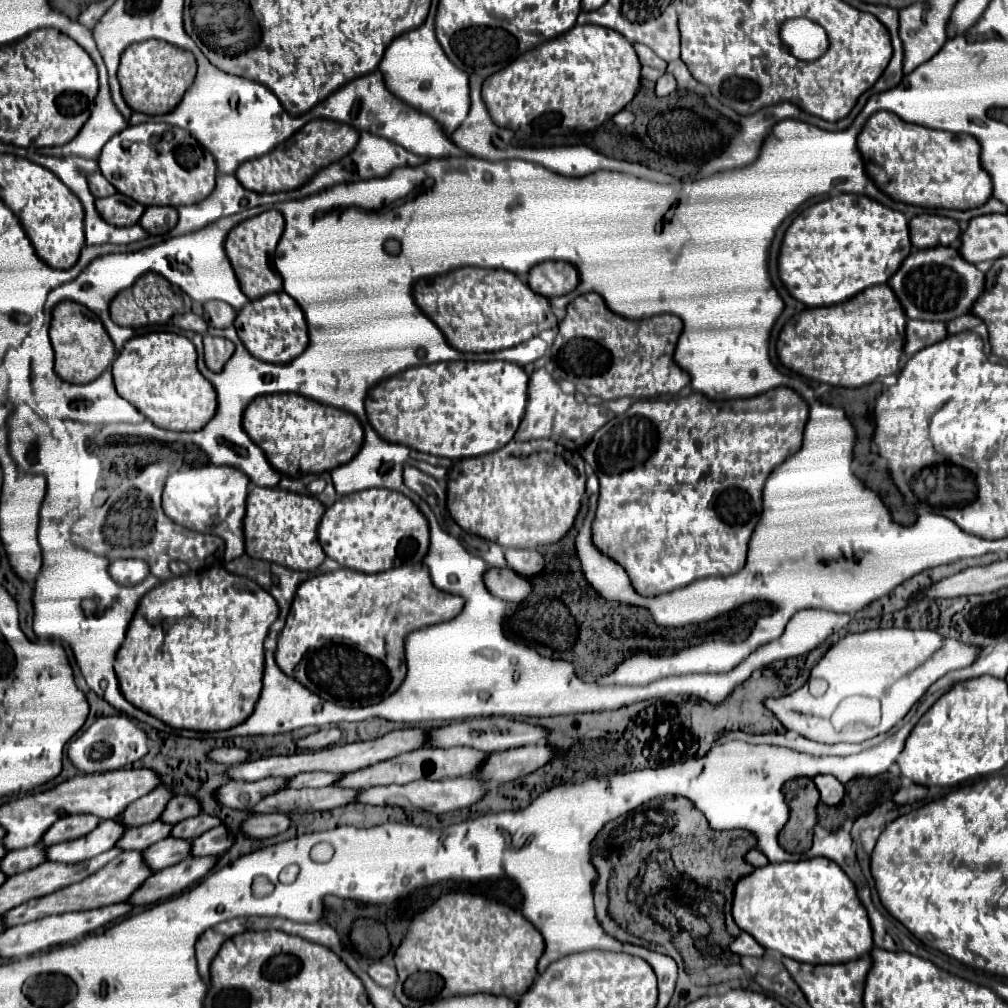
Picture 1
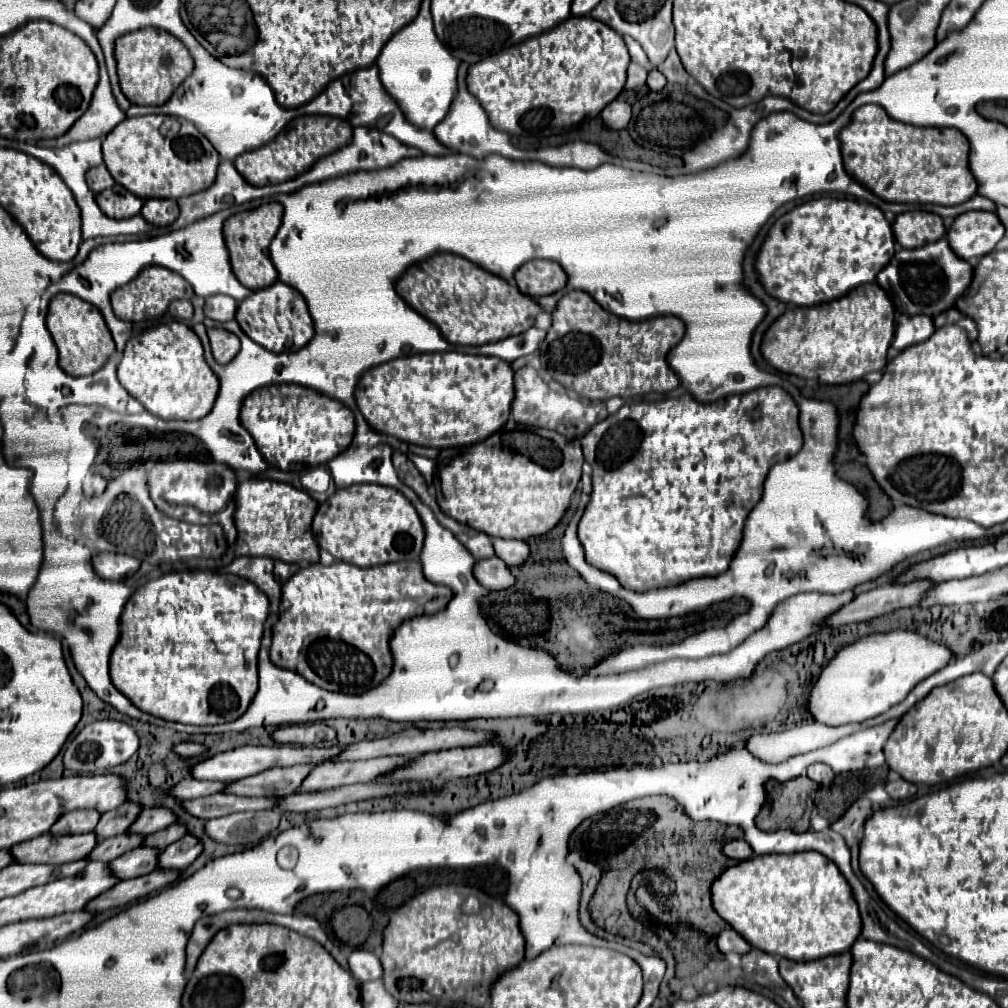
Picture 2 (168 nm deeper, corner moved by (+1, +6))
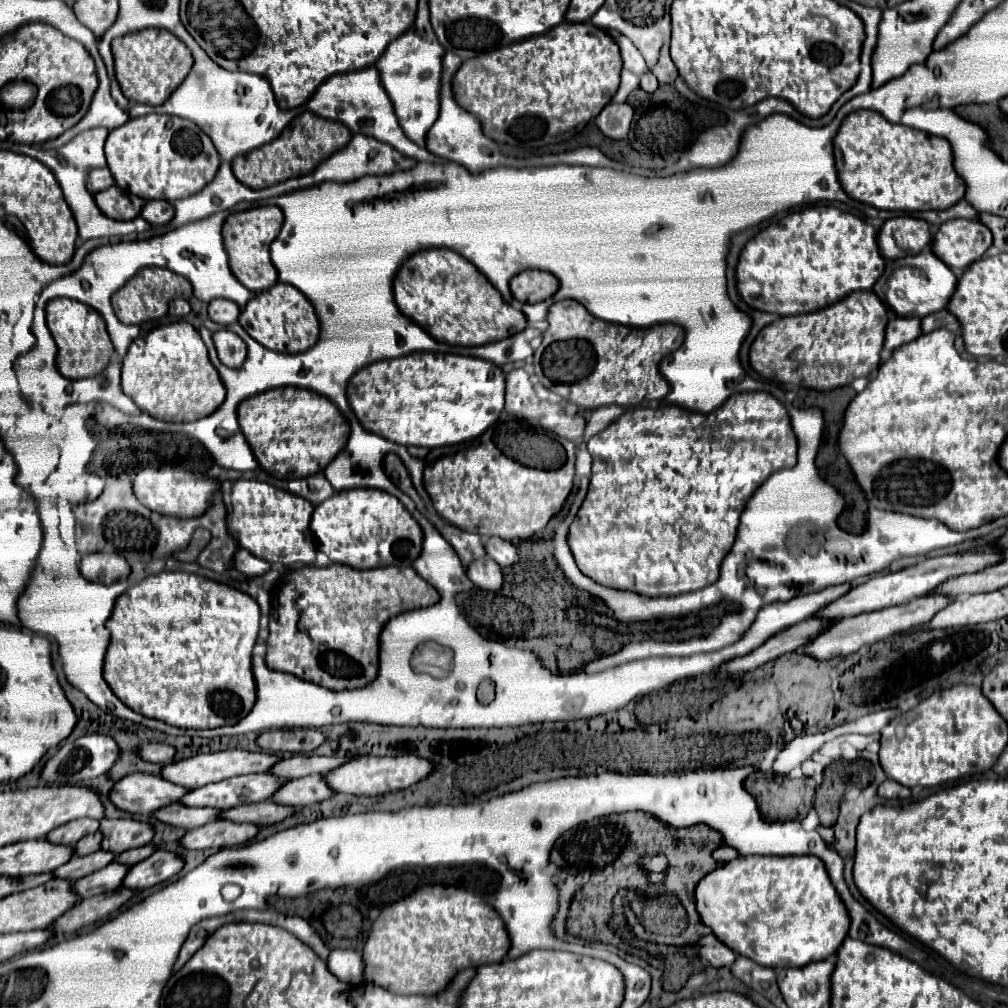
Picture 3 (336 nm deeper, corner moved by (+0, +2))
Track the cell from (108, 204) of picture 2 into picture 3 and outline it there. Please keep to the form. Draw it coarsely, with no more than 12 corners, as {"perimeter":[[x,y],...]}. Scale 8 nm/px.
{"perimeter":[[116,185],[94,199],[106,217],[130,221],[144,199]]}

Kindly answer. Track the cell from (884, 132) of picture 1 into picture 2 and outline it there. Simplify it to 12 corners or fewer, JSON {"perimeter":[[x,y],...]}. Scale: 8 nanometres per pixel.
{"perimeter":[[879,105],[839,133],[845,171],[889,203],[977,191],[957,129]]}

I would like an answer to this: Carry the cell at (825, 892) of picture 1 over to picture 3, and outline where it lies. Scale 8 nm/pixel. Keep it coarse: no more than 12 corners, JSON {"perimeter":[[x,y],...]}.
{"perimeter":[[814,855],[736,857],[696,909],[774,969],[834,957],[850,927]]}

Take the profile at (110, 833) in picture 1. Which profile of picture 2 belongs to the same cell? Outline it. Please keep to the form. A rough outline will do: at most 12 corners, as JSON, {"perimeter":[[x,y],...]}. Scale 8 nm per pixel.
{"perimeter":[[43,833],[13,845],[15,863],[63,865],[85,859],[97,839]]}

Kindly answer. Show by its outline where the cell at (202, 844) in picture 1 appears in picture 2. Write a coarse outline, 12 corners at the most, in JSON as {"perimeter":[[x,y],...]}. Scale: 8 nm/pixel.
{"perimeter":[[185,835],[159,853],[159,869],[181,871],[203,851]]}

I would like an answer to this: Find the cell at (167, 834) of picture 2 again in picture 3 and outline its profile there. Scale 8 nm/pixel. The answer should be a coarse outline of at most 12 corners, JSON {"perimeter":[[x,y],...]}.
{"perimeter":[[144,845],[128,849],[116,857],[118,863],[136,865],[158,847]]}

